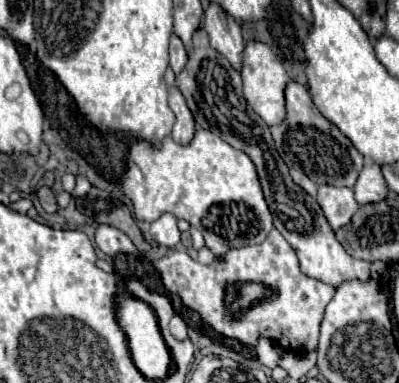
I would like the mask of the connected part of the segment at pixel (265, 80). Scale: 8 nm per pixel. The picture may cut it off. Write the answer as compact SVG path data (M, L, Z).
M248 41L242 55L242 85L244 85L244 97L248 105L264 119L266 125L276 125L284 121L286 109L284 109L284 87L290 81L284 65L276 59L276 53L260 41Z

